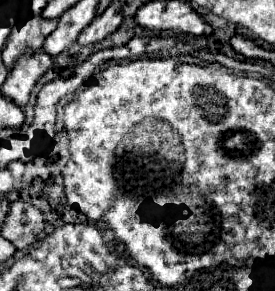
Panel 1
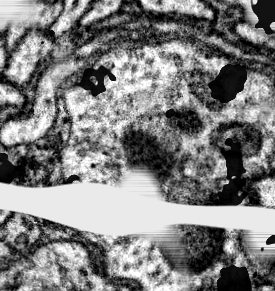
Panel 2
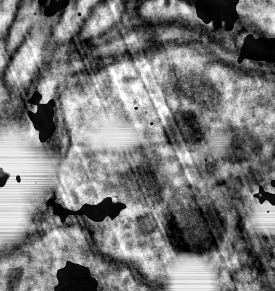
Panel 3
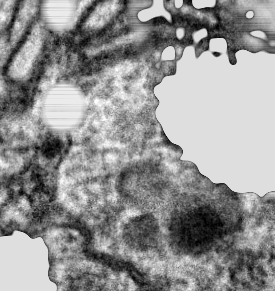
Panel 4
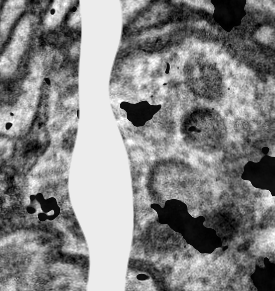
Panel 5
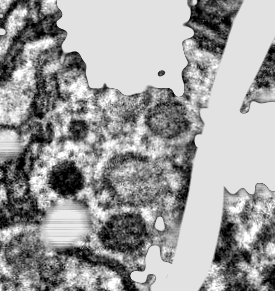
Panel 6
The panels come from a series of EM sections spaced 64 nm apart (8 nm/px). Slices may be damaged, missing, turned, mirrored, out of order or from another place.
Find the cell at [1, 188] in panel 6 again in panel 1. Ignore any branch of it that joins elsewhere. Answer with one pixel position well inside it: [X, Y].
[25, 222]

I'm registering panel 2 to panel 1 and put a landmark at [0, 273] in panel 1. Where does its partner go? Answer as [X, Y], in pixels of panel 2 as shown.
[0, 278]

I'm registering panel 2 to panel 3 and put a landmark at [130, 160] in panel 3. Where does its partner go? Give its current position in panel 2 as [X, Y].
[131, 145]

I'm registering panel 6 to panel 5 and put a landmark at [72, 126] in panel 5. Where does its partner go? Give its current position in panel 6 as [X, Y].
[75, 118]

